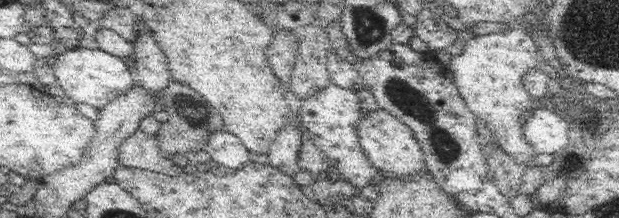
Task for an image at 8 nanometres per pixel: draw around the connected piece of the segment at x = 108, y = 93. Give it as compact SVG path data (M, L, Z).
M71 48L56 58L52 67L56 76L55 85L62 88L70 100L96 108L104 106L136 83L135 75L128 70L121 57L100 49Z

